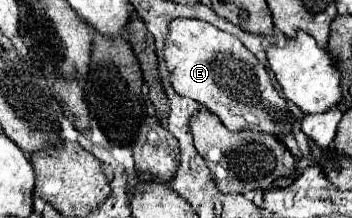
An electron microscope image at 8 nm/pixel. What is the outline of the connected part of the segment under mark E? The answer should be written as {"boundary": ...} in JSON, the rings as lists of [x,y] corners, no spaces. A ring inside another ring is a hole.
{"boundary":[[[175,18],[169,22],[163,60],[167,64],[169,82],[173,90],[181,96],[193,98],[195,102],[203,104],[209,112],[219,116],[219,120],[229,130],[265,130],[267,134],[275,134],[275,136],[281,132],[291,132],[293,126],[291,126],[287,102],[273,88],[265,66],[239,42],[237,36],[223,32],[205,20]]]}

